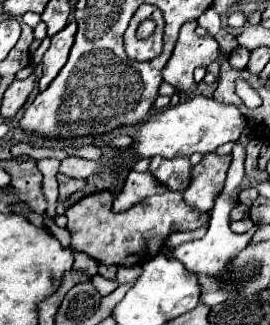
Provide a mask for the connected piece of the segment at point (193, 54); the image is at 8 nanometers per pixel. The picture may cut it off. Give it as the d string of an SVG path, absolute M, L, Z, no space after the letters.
M184 23L180 27L180 35L172 53L172 61L166 63L164 81L174 89L178 87L182 93L194 87L194 69L206 67L214 57L218 57L218 43L212 35L200 37L196 33L198 25Z

